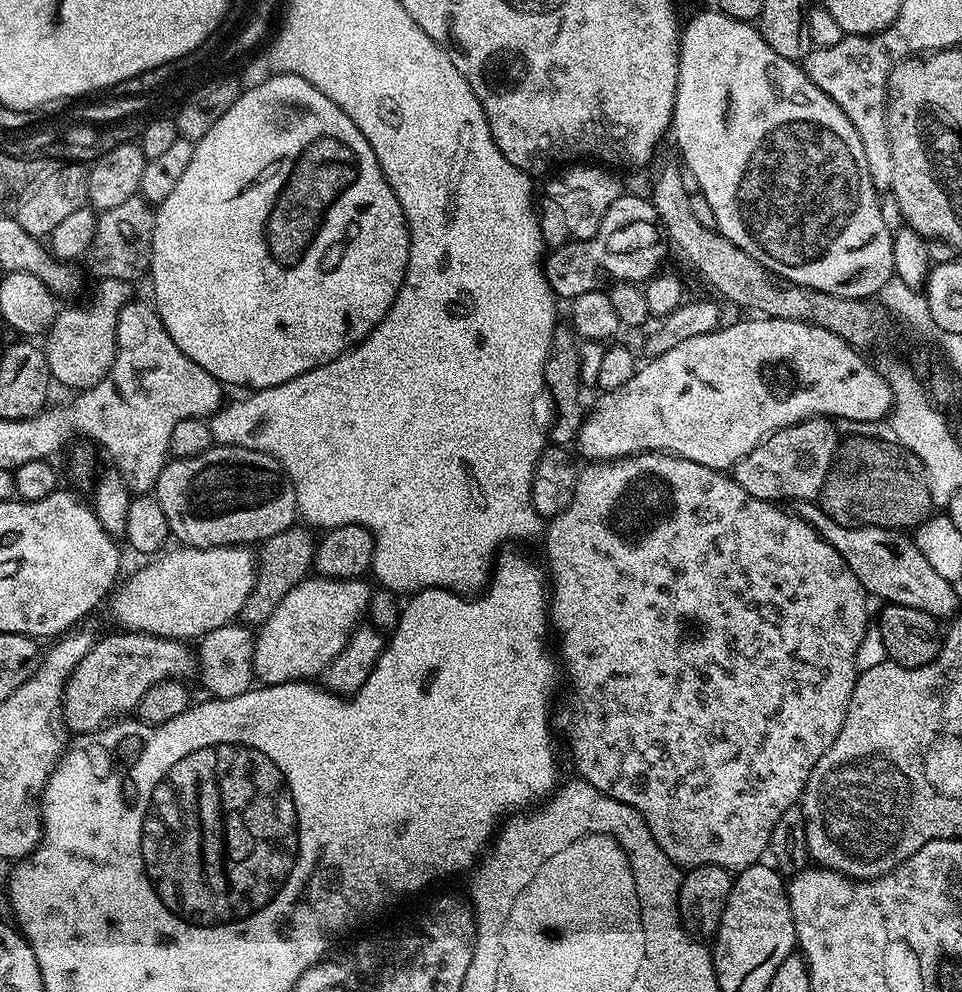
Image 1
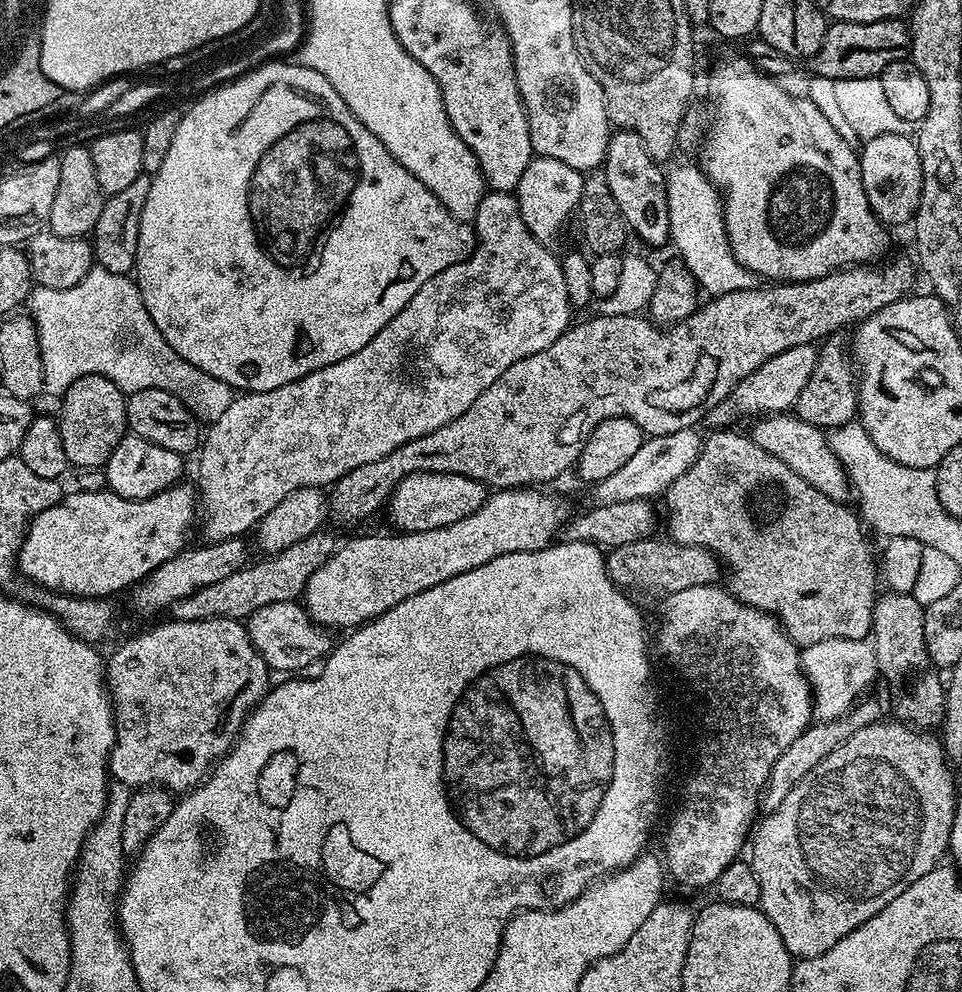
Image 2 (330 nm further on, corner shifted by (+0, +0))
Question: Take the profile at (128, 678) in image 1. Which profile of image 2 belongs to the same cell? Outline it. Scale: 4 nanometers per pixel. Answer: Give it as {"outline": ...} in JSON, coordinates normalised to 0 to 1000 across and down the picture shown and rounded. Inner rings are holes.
{"outline":[[[218,621],[213,625],[184,625],[175,623],[172,629],[162,629],[142,641],[137,641],[116,662],[110,665],[110,693],[116,711],[116,721],[121,731],[121,747],[116,753],[116,759],[112,761],[112,776],[117,787],[130,792],[150,792],[155,789],[158,777],[162,774],[161,789],[167,795],[176,799],[194,800],[205,792],[212,789],[214,783],[221,777],[222,771],[244,749],[249,735],[254,733],[259,718],[274,705],[280,697],[279,680],[281,674],[279,668],[268,659],[268,655],[262,650],[262,644],[258,641],[257,632],[248,625],[236,625],[233,621]]]}

